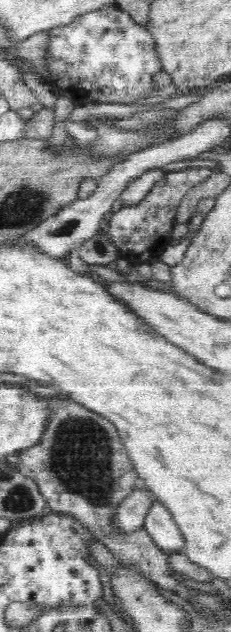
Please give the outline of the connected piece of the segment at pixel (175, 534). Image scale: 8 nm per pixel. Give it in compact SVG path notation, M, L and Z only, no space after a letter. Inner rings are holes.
M160 502L149 508L144 526L153 541L167 554L182 553L186 539L175 523L173 514Z

